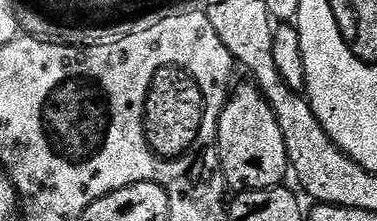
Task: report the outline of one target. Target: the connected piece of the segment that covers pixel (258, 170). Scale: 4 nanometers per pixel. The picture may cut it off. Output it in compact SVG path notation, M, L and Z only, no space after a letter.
M252 82L232 88L229 100L221 111L218 123L218 153L221 155L225 185L230 192L262 191L280 187L290 174L287 145L283 145L283 129L263 97Z

